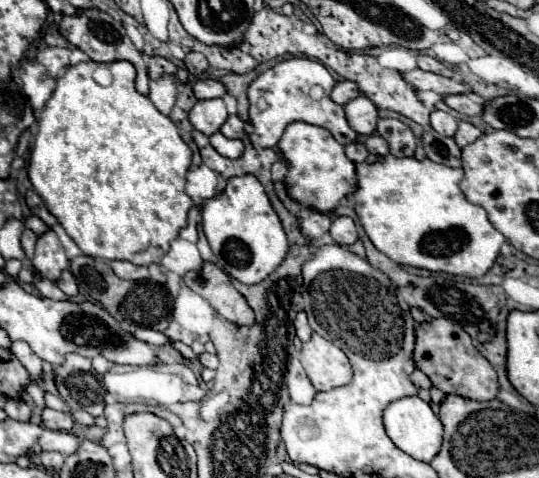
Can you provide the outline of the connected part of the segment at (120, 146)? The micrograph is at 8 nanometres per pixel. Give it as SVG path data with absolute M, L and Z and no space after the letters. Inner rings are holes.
M85 61L85 63L79 63L79 65L73 65L73 67L67 67L65 73L61 77L57 77L57 87L53 91L53 97L47 101L41 117L39 117L39 133L37 133L37 139L35 139L35 145L33 145L33 151L31 151L31 157L29 157L29 179L35 187L35 191L41 195L41 199L45 201L47 209L57 217L57 221L65 227L65 231L69 233L69 237L79 245L79 249L85 253L85 255L91 255L91 257L101 257L101 259L107 259L107 261L115 261L115 259L125 259L125 261L131 261L135 265L151 265L151 263L159 263L161 257L169 251L169 243L179 235L179 231L187 225L187 215L191 211L191 207L195 205L193 199L185 193L185 173L189 171L189 165L191 165L191 149L189 145L181 139L179 135L179 129L175 127L175 123L159 113L155 109L155 105L149 101L147 95L141 95L137 89L135 89L135 67L129 63L129 61L113 61L113 63L105 63L105 67L111 71L113 75L113 81L111 85L107 87L101 87L95 79L93 79L93 73L95 69L99 67L101 63L95 63L95 61Z

